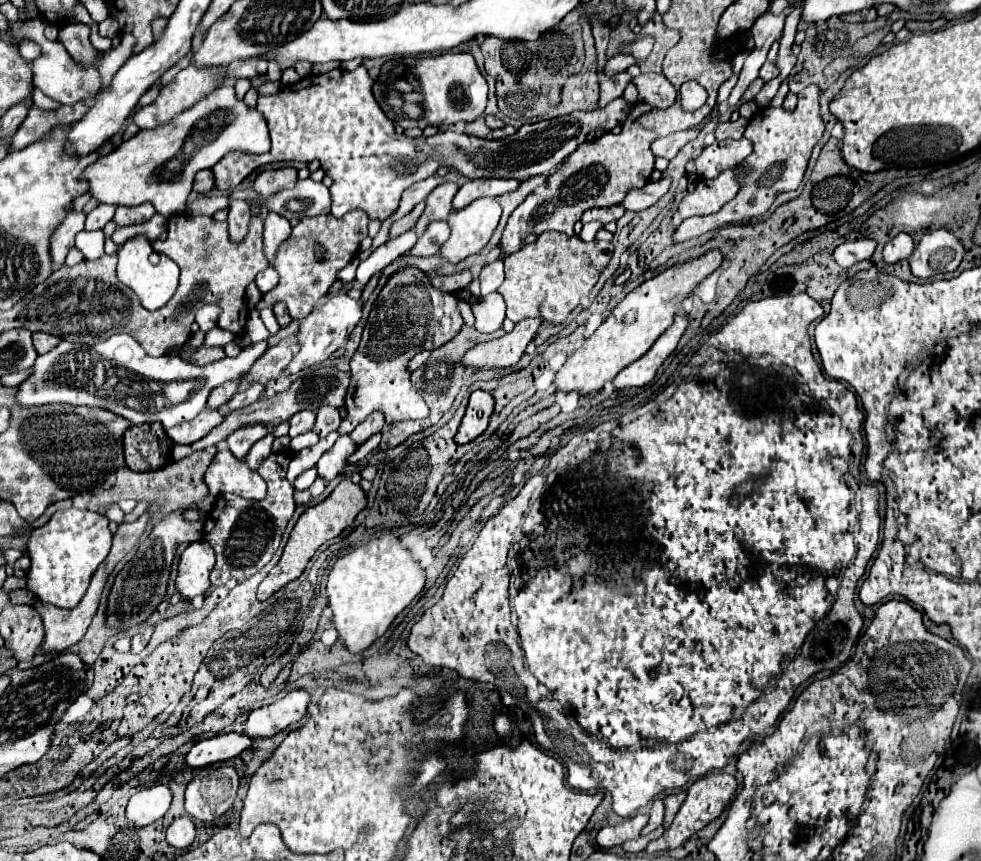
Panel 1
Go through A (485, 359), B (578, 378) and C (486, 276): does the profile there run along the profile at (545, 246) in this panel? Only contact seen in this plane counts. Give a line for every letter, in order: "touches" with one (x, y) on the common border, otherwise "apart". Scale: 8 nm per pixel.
A: touches (528, 318)
B: apart
C: touches (504, 275)

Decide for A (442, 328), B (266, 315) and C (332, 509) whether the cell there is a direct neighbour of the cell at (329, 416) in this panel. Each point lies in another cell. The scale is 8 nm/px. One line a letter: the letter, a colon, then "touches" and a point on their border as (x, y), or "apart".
A: touches (340, 423)
B: apart
C: apart

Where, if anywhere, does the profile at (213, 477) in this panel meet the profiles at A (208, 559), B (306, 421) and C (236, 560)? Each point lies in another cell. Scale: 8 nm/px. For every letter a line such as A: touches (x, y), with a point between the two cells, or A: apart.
A: apart
B: apart
C: touches (248, 498)

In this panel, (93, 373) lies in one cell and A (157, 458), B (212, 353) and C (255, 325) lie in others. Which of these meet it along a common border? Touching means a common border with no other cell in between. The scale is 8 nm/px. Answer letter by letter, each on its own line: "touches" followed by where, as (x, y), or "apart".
A: touches (144, 423)
B: touches (207, 363)
C: touches (260, 340)

